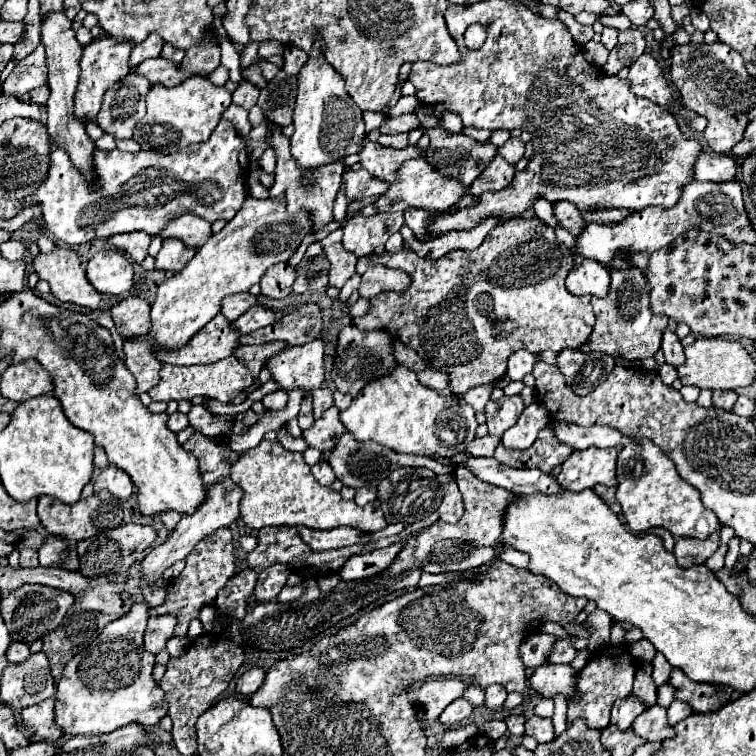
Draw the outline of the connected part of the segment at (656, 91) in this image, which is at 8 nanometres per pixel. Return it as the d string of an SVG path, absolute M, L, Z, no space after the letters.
M650 54L640 56L630 66L628 80L630 80L630 90L634 94L656 102L664 110L670 108L670 104L672 104L672 88L668 86L668 80L666 80L664 72L660 70L658 62Z

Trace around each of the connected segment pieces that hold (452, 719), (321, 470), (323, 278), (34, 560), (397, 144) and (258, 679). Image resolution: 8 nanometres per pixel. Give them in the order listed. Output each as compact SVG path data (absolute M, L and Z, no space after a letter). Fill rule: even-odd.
M460 698L460 700L456 700L454 704L450 704L442 714L440 714L440 722L444 724L444 726L460 726L460 724L464 724L470 716L472 716L472 710L474 710L474 706L466 700L466 698Z
M326 460L318 462L316 466L312 466L312 474L314 474L314 478L316 478L322 486L330 486L330 484L336 480L336 476L334 476L334 472L332 472L332 468L330 468L330 464L328 464Z
M312 242L298 264L298 280L294 282L292 290L296 294L308 292L308 290L322 290L328 286L328 260L324 256L324 250L320 242Z
M32 548L20 550L20 566L22 568L36 568L38 566L38 552Z
M394 134L394 136L380 136L378 142L382 146L390 146L390 148L406 148L408 146L408 134Z
M254 666L250 670L246 670L238 682L236 682L236 692L242 694L242 696L250 696L254 694L262 684L264 684L264 678L266 678L266 672L260 668L260 666Z

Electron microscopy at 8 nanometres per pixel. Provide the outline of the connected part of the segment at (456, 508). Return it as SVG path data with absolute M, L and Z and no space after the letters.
M448 476L448 488L444 488L444 490L446 490L444 502L438 508L440 520L444 520L444 522L458 522L460 514L464 512L464 504L462 504L462 496L458 492L456 480L452 476Z

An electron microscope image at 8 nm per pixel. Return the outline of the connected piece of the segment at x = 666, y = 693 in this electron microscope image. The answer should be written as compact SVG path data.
M670 684L660 686L660 688L658 688L658 700L656 700L656 704L668 708L668 706L672 704L672 700L674 700L674 690L670 688Z

